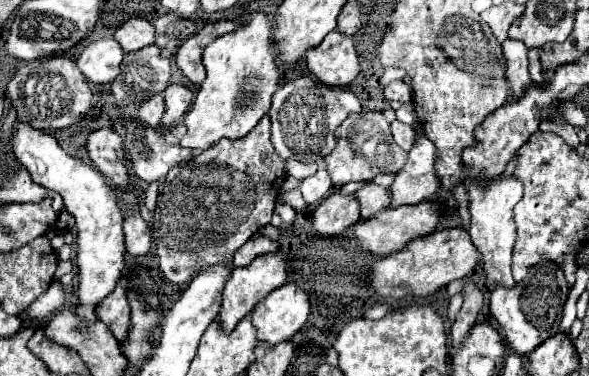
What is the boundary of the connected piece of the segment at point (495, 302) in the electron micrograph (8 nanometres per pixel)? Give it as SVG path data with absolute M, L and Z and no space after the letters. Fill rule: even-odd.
M542 263L528 271L526 279L522 279L512 289L496 285L490 297L490 311L504 329L504 335L510 343L510 347L518 355L528 355L534 351L540 343L556 335L560 319L562 319L562 307L568 297L566 279L562 273L562 267L556 263Z

